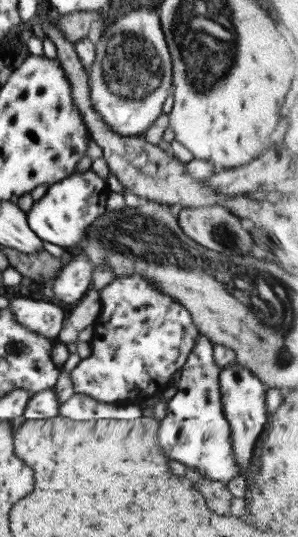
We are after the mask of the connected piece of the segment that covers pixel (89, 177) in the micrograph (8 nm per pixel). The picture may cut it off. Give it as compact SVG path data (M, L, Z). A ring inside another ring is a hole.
M91 169L73 171L69 176L48 186L45 194L32 203L25 214L27 225L41 241L69 250L83 241L87 227L106 210L108 192L105 180Z

